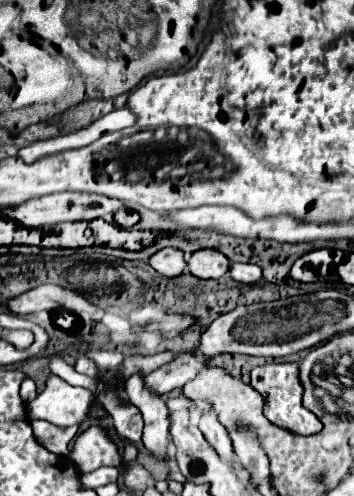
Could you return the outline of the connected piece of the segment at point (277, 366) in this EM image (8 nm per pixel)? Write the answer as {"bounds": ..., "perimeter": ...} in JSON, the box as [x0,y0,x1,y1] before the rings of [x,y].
{"bounds":[250,363,322,435],"perimeter":[[[266,363],[252,369],[250,385],[264,397],[264,415],[274,425],[298,435],[314,435],[322,429],[322,423],[312,411],[302,407],[302,385],[298,373],[298,363]]]}

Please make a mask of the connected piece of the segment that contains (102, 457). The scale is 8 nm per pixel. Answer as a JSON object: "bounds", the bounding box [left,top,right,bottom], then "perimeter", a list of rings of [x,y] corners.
{"bounds":[70,424,120,473],"perimeter":[[[93,424],[88,431],[76,436],[74,449],[70,451],[70,461],[80,473],[90,473],[106,463],[120,463],[120,455],[116,443],[106,435],[106,431]]]}

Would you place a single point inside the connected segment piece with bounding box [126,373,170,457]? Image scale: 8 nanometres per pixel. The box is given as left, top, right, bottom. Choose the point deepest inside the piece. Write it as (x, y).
(153, 407)

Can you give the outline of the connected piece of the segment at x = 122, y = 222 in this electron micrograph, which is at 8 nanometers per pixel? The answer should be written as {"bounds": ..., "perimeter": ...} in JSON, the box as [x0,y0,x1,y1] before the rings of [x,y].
{"bounds":[114,209,140,229],"perimeter":[[[120,209],[116,215],[114,215],[114,224],[120,225],[120,227],[124,227],[124,229],[128,229],[128,227],[132,227],[132,225],[136,225],[138,223],[138,219],[140,219],[140,215],[136,213],[136,211],[128,211],[128,209]]]}

